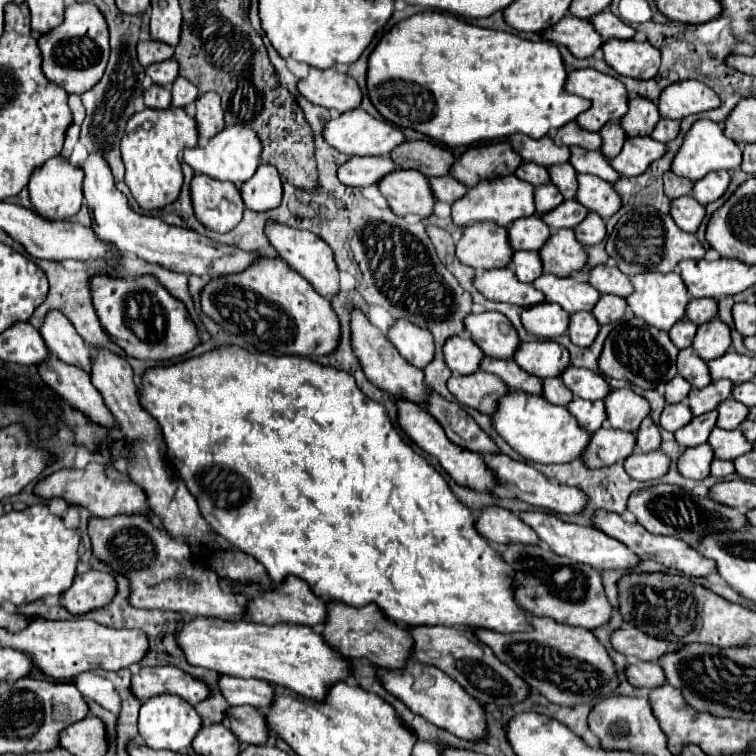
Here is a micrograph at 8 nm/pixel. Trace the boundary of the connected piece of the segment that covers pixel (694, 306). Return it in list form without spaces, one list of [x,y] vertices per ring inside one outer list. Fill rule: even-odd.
[[[697,298],[697,300],[691,300],[687,306],[687,318],[697,326],[713,320],[715,316],[717,316],[717,300],[713,298]]]

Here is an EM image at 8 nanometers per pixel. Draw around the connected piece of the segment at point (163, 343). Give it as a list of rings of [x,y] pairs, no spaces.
[[[95,276],[91,280],[91,290],[95,290],[95,310],[99,310],[103,330],[117,346],[137,360],[173,360],[185,356],[201,342],[185,304],[163,290],[155,278],[143,276],[135,280]]]

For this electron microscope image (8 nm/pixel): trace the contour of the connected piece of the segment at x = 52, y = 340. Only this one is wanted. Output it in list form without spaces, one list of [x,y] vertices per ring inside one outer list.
[[[57,310],[47,314],[41,334],[55,358],[65,364],[79,366],[87,374],[91,374],[91,348],[83,342],[83,338],[79,338],[75,328],[67,322],[67,318],[63,318],[63,314],[59,314]]]

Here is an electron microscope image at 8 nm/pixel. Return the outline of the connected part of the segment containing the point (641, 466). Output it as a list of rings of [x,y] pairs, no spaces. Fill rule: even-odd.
[[[655,450],[655,454],[639,454],[635,452],[625,462],[627,474],[635,480],[657,480],[667,474],[671,458],[663,450]]]

